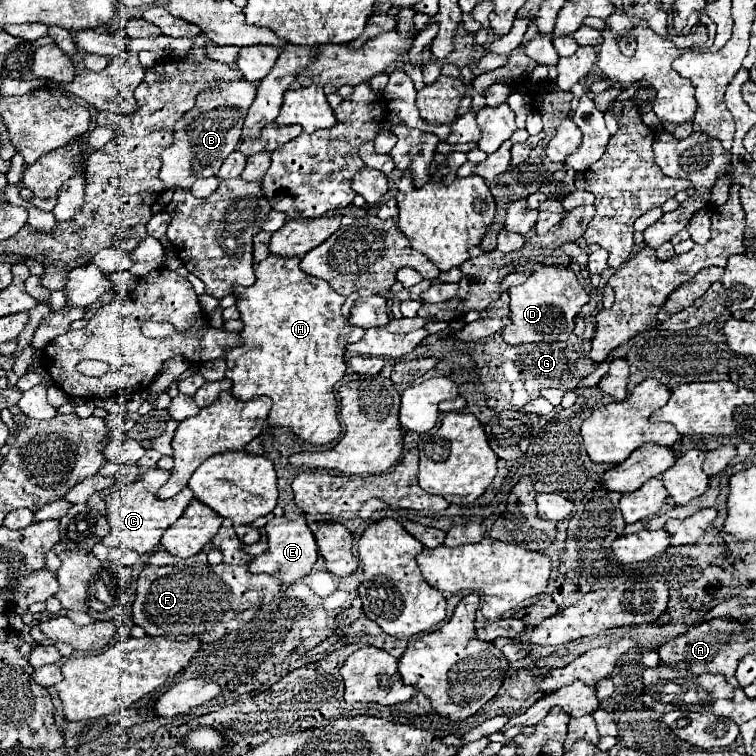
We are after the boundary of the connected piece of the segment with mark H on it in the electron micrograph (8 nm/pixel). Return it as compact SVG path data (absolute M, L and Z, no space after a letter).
M269 254L263 262L257 264L257 280L253 286L249 288L241 288L241 286L233 286L233 296L237 298L235 306L239 308L239 314L241 314L241 320L243 320L243 330L239 332L243 344L241 346L235 346L235 348L229 348L225 350L225 362L227 362L227 378L233 380L233 396L239 398L239 400L251 400L255 396L269 396L273 400L273 408L271 408L271 424L273 426L289 426L301 440L309 442L309 444L317 444L317 446L325 446L333 440L339 438L339 432L341 432L341 426L339 426L339 420L337 420L337 404L335 404L335 394L333 394L333 386L335 382L339 382L343 376L345 376L345 370L347 370L347 364L345 364L345 348L347 344L351 342L359 342L365 334L363 328L357 328L353 324L349 324L349 320L343 316L341 308L343 308L343 302L345 298L339 296L325 280L319 280L319 278L313 278L309 274L305 274L301 270L301 260L299 258L289 258L289 256L275 256L275 254Z

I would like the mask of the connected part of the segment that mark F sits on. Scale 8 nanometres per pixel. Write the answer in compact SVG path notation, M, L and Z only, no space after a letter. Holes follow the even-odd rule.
M223 520L213 542L187 560L171 556L167 550L151 554L137 578L137 598L133 602L135 624L139 624L149 636L175 640L179 638L181 626L181 632L197 634L201 642L217 646L219 640L231 638L233 632L239 632L249 618L257 618L257 610L265 604L269 606L269 602L281 594L281 588L289 586L269 574L251 574L247 566L251 558L253 556L243 552L243 544L235 536L229 520ZM211 548L219 548L223 552L223 562L219 566L207 564L207 552Z

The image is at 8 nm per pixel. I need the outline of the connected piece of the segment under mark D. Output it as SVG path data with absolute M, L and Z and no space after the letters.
M543 266L533 272L523 284L509 288L509 318L511 326L503 328L503 340L507 344L525 342L553 342L553 326L559 316L577 316L581 306L589 300L575 274L565 266Z

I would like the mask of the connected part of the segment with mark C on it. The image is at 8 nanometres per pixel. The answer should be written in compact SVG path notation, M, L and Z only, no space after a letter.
M151 468L145 474L141 474L137 482L129 484L129 486L123 486L121 490L109 494L109 498L107 498L107 520L109 520L111 532L103 540L105 546L135 550L137 554L147 554L155 546L159 546L159 540L161 540L163 532L169 526L175 524L175 520L183 514L185 506L193 498L193 492L191 492L189 486L185 490L181 490L177 496L169 498L169 500L155 498L155 492L167 482L167 478L169 478L167 470Z

